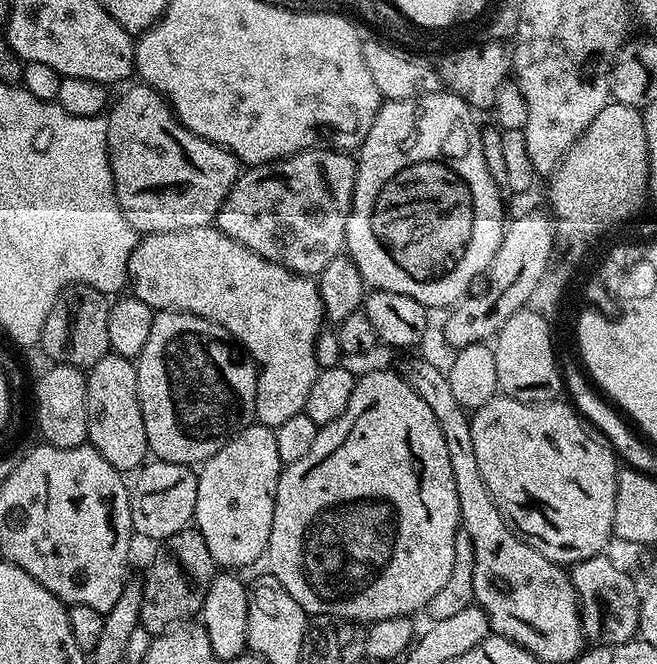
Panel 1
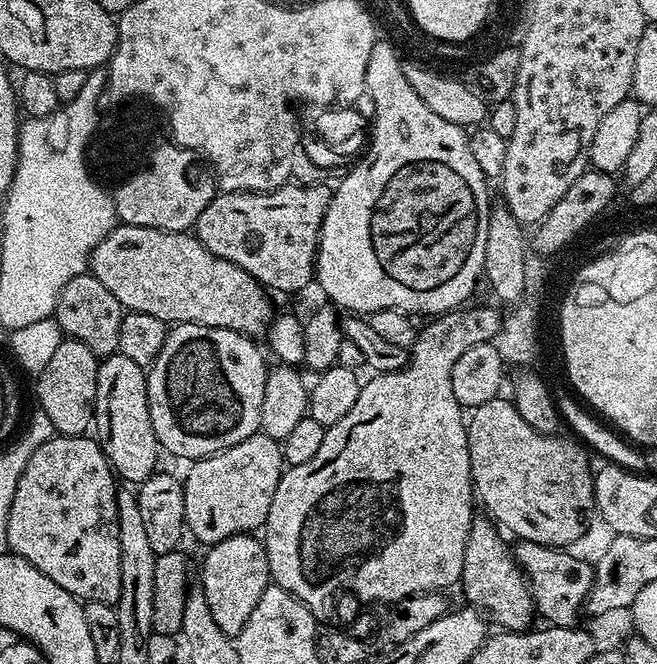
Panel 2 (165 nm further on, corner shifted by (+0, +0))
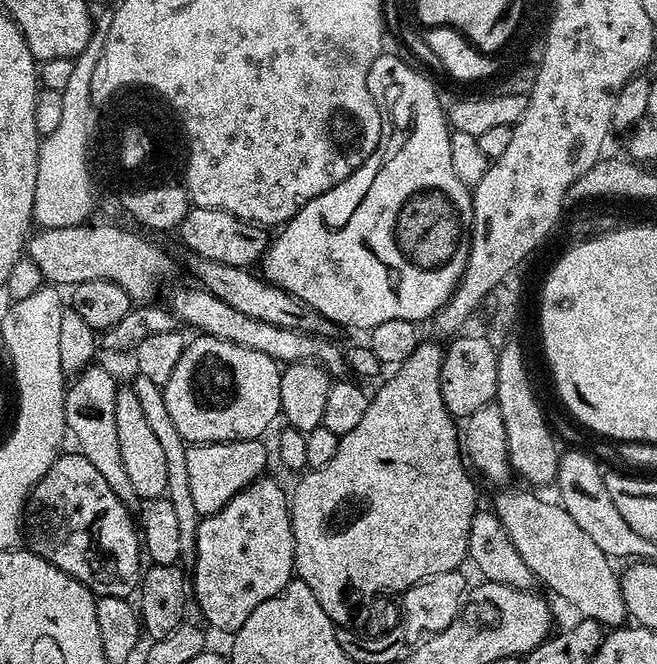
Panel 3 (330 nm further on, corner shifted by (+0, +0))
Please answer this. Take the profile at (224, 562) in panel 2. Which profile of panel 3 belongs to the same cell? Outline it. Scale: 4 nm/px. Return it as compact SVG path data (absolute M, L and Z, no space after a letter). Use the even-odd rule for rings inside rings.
M268 479L255 480L222 510L203 517L196 531L196 573L191 573L190 588L209 629L234 634L266 598L274 598L293 579L290 496L278 481Z

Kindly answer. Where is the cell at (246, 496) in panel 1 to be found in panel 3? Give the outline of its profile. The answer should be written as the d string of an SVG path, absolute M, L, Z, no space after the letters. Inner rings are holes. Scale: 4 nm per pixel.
M263 439L227 440L221 444L193 444L189 447L186 471L190 473L190 495L194 497L194 510L198 510L201 518L222 510L230 498L265 475L268 452L264 443Z

